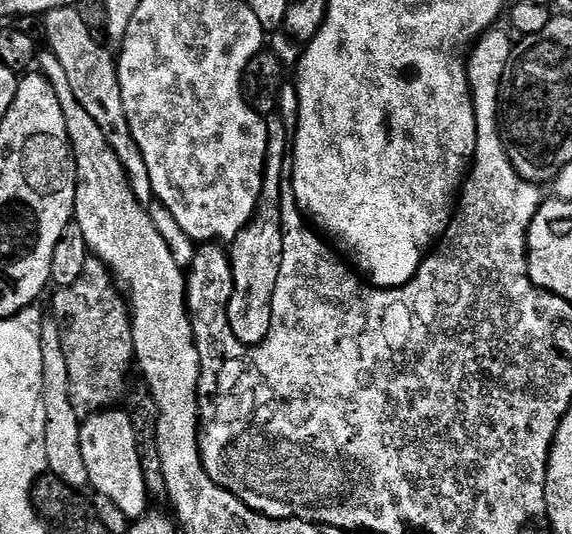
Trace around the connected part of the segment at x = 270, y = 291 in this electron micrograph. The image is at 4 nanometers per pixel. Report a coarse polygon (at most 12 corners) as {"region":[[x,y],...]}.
{"region":[[274,113],[253,220],[231,240],[231,333],[269,335],[291,127]]}

